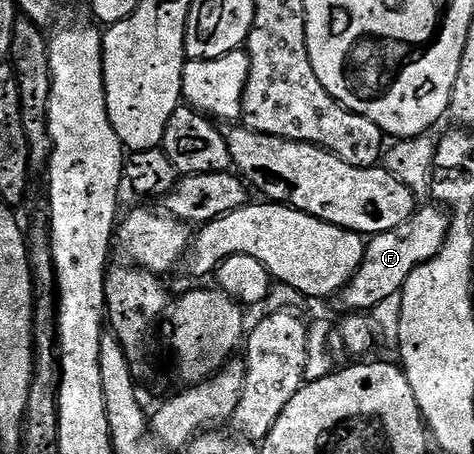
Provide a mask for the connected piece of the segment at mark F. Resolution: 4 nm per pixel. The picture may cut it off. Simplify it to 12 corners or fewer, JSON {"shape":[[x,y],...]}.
{"shape":[[419,208],[366,241],[366,258],[337,294],[371,311],[402,292],[444,247],[451,214]]}

